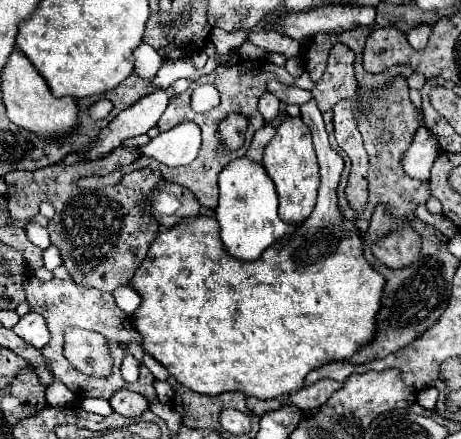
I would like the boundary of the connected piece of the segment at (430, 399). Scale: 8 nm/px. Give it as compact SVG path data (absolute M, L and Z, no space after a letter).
M429 387L429 389L423 389L417 397L417 403L423 407L423 409L429 409L433 411L435 405L437 405L437 399L439 399L439 391L435 387Z

